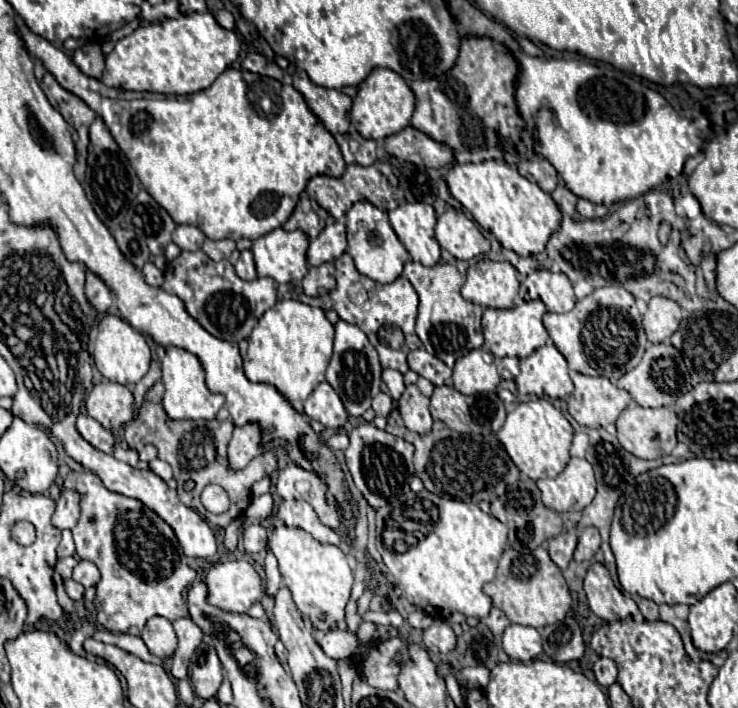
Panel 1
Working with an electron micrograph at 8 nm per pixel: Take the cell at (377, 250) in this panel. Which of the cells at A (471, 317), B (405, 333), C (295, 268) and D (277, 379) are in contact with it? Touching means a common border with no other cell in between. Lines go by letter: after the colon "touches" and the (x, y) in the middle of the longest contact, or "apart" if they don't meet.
A: touches (403, 266)
B: touches (368, 276)
C: apart
D: apart

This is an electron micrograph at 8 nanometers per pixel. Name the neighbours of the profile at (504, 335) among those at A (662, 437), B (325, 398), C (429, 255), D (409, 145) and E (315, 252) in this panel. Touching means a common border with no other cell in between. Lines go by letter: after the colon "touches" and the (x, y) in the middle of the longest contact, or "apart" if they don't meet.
A: apart
B: apart
C: apart
D: apart
E: apart

